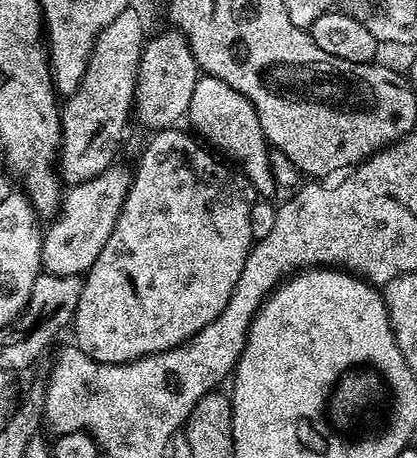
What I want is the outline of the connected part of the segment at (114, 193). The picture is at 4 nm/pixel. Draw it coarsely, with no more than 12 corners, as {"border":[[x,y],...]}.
{"border":[[111,165],[70,187],[42,237],[45,274],[85,276],[132,178]]}

